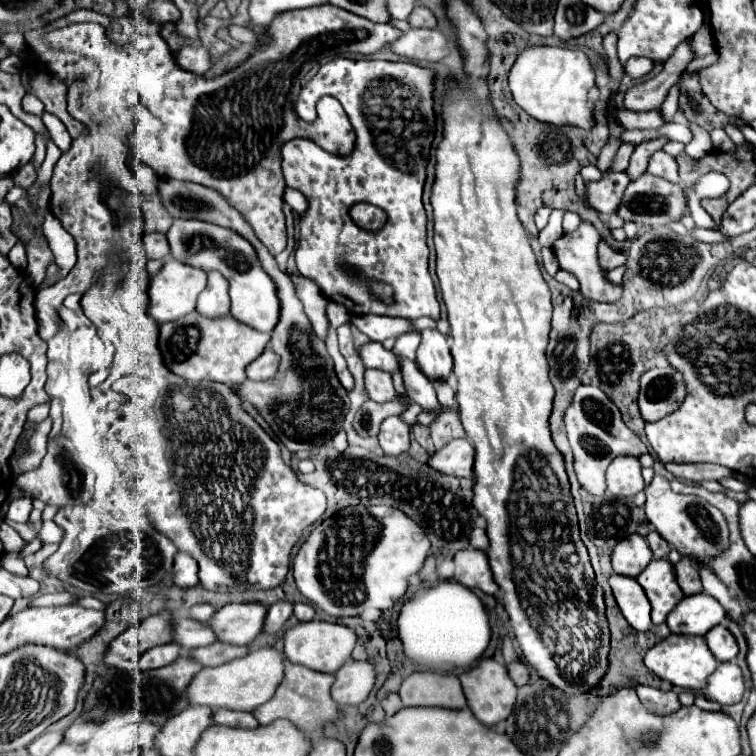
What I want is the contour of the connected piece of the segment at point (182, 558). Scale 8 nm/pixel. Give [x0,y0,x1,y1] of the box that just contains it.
[170,553,198,589]

